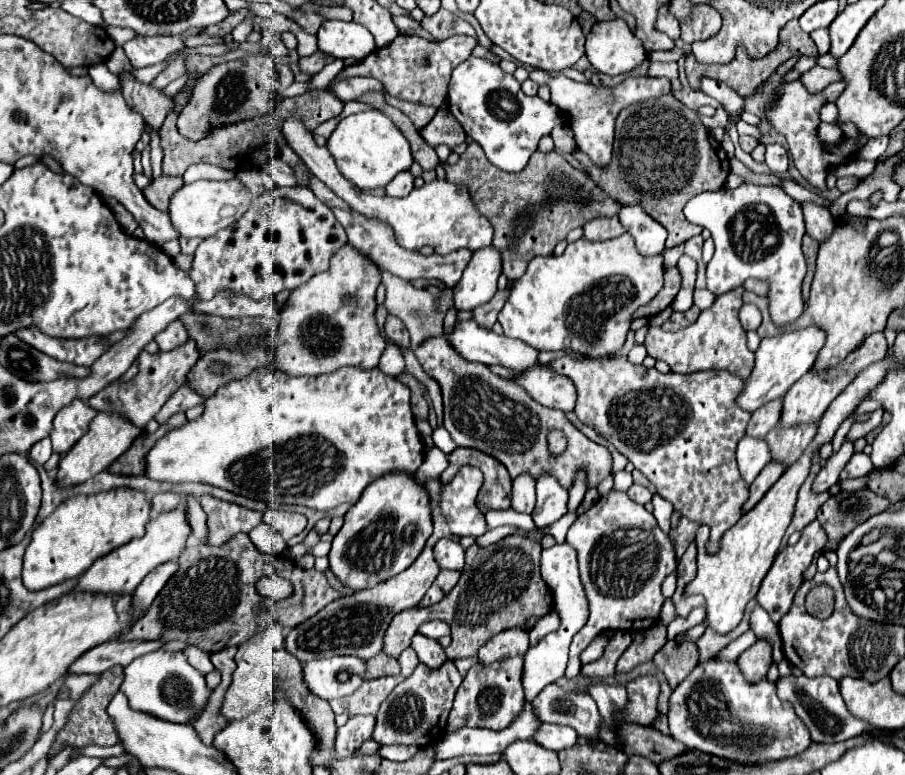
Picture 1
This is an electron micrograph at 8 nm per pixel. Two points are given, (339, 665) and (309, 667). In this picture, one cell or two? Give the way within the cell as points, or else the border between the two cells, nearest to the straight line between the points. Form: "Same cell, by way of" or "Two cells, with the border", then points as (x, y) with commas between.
Same cell, by way of (324, 666)

